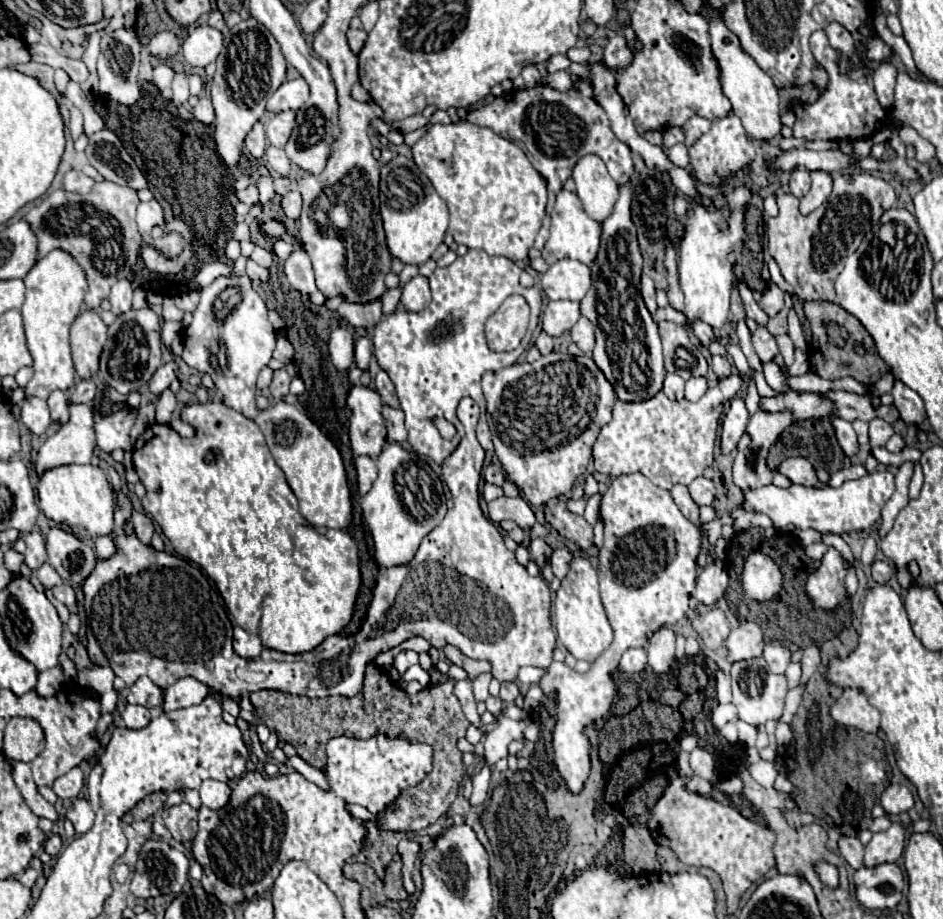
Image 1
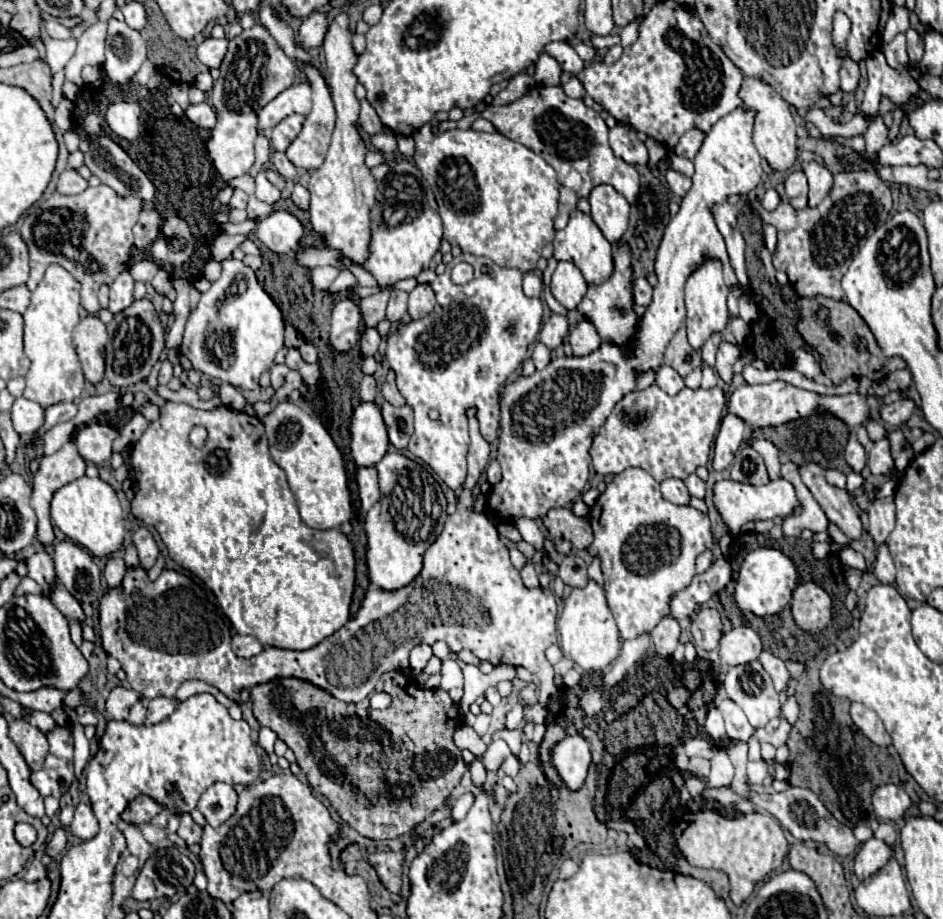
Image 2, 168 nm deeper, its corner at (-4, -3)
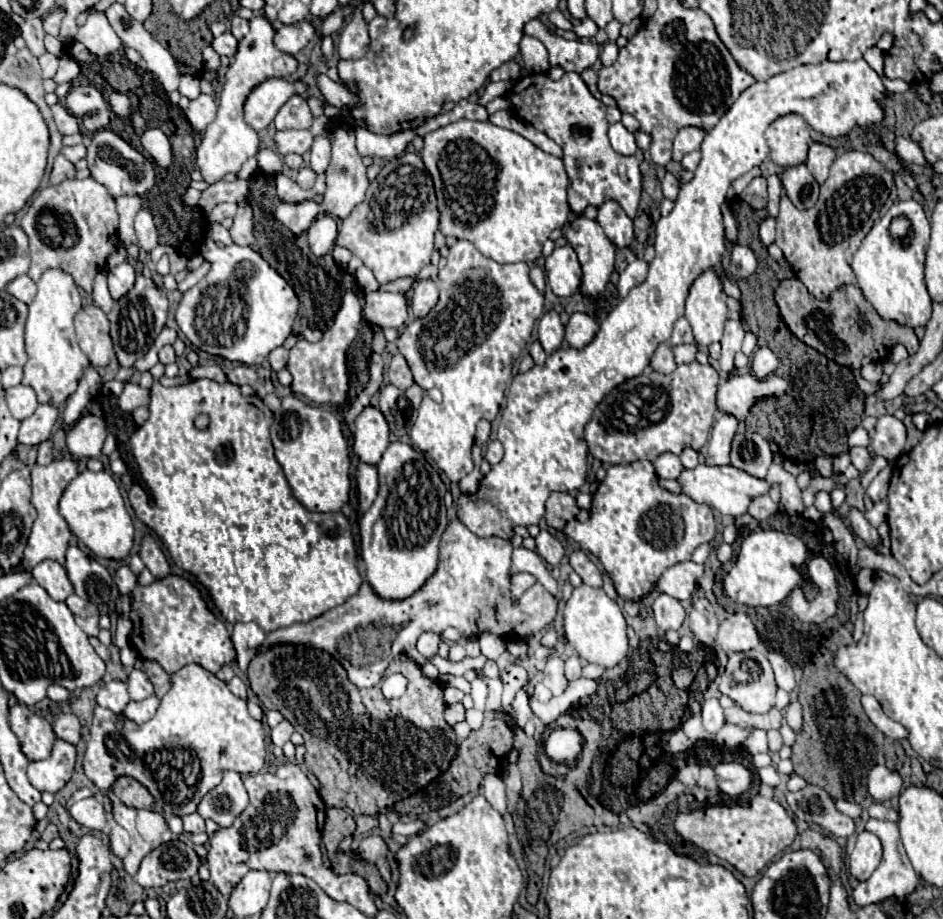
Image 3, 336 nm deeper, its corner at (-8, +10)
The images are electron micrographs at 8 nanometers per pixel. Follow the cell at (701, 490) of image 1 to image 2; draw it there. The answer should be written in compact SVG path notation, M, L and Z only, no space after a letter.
M692 474L690 478L684 480L684 484L686 484L690 496L704 500L704 494L706 494L706 484L704 484L704 480L700 480L696 474Z

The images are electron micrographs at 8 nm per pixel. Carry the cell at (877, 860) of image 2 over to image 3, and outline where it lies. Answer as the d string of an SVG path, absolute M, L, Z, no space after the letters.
M864 831L864 833L858 835L856 847L850 853L848 871L854 879L866 881L874 873L874 869L878 867L880 859L882 859L882 845L880 845L878 837Z

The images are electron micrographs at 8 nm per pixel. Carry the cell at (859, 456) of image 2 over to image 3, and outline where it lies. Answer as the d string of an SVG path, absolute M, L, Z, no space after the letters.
M854 447L854 449L850 449L850 457L852 457L852 465L860 473L864 473L868 469L868 465L872 463L872 455L870 455L870 451L866 447Z

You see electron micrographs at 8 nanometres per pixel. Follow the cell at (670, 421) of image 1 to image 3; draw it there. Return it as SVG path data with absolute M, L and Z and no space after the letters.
M698 361L678 365L672 373L648 373L624 381L610 391L594 409L584 429L584 441L594 459L610 465L628 465L636 459L654 461L654 457L692 447L700 451L714 423L714 393L718 389L718 373L712 365Z

